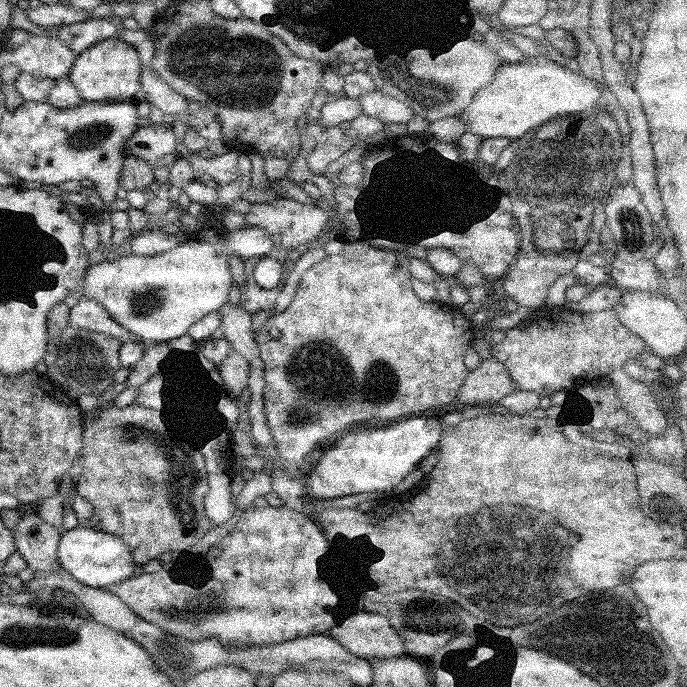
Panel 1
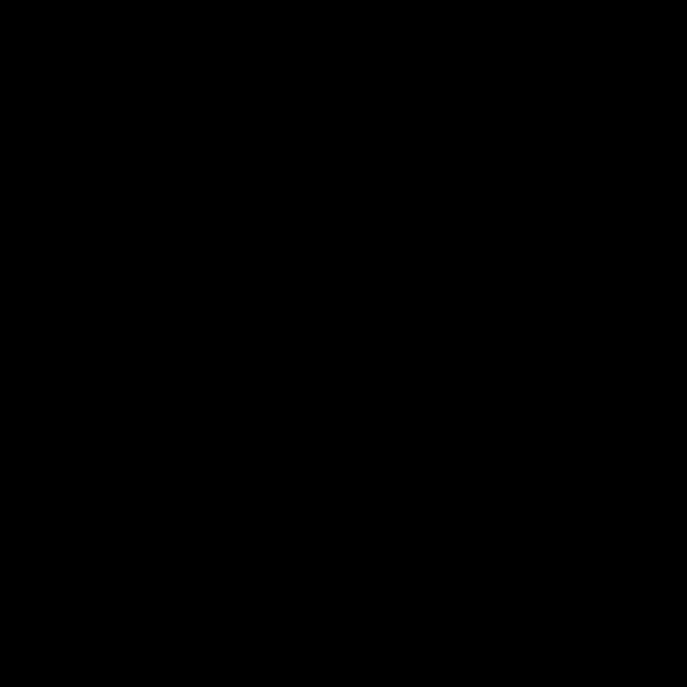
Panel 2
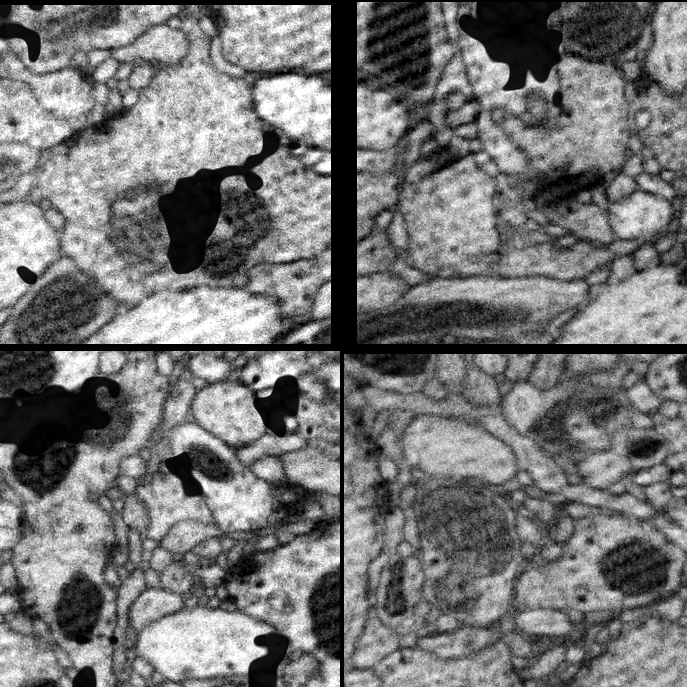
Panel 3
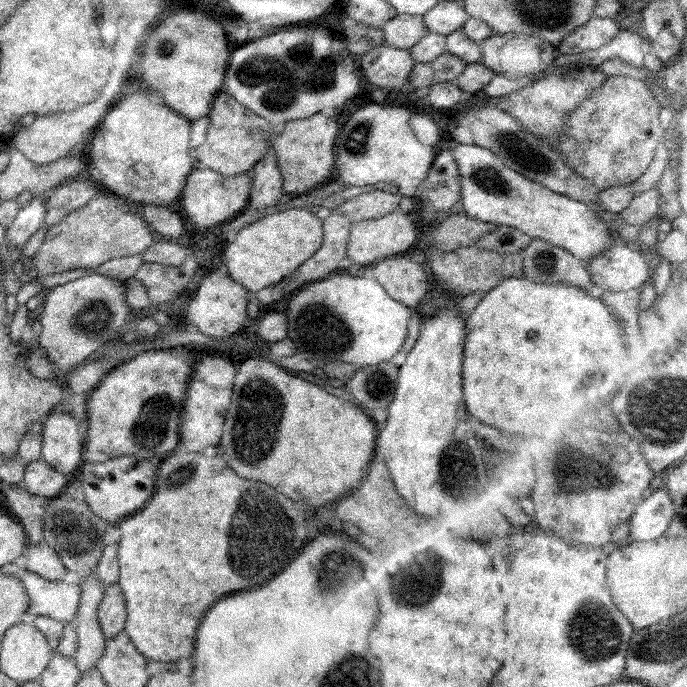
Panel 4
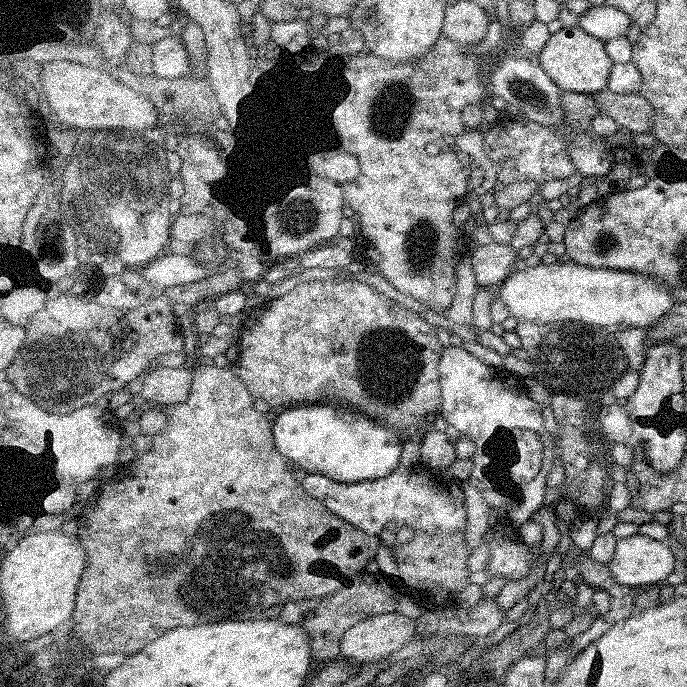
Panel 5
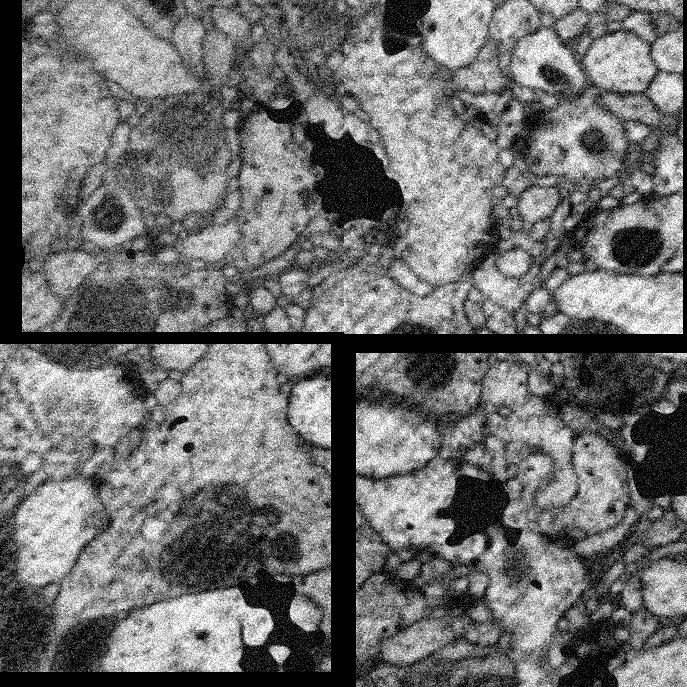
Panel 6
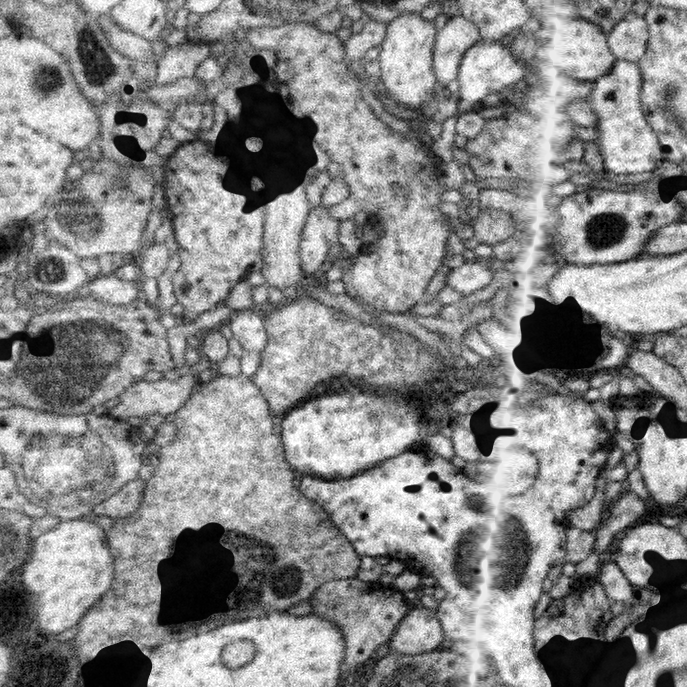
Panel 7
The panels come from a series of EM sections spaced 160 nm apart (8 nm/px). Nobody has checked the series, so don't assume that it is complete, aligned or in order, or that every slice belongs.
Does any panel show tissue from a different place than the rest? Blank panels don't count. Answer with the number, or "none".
4

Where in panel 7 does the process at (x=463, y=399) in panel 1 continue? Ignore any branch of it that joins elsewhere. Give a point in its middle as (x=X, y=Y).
(x=162, y=398)

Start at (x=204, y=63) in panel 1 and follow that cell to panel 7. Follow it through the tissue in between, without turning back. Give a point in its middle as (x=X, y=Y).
(x=400, y=186)

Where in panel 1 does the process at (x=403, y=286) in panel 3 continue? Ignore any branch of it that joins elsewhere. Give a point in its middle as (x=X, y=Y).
(x=365, y=635)

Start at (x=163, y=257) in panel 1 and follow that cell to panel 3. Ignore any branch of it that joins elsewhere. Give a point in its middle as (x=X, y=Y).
(x=203, y=642)

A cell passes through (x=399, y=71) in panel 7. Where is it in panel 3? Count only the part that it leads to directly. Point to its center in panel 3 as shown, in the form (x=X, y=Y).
(x=63, y=357)

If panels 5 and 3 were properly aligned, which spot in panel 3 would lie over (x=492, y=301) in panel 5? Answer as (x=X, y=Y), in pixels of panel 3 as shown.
(x=145, y=652)

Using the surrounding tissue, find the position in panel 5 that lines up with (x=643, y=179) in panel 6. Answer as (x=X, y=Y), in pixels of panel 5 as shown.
(x=606, y=174)

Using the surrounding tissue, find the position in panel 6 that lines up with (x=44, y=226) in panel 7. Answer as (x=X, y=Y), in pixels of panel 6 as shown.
(x=107, y=177)

